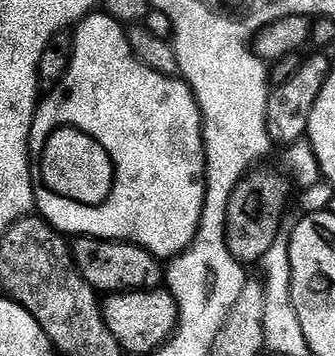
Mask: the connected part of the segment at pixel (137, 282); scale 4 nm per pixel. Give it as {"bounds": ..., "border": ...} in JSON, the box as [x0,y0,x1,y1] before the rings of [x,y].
{"bounds":[71,236,165,294],"border":[[[74,236],[71,241],[73,258],[81,277],[87,279],[98,294],[130,293],[136,289],[156,289],[165,280],[162,258],[129,241],[104,241],[101,237]]]}

